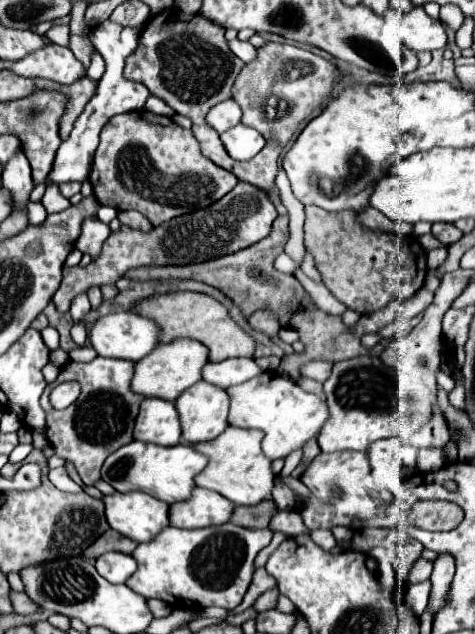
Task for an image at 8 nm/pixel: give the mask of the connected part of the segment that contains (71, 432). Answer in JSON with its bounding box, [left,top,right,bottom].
[41,355,145,485]

